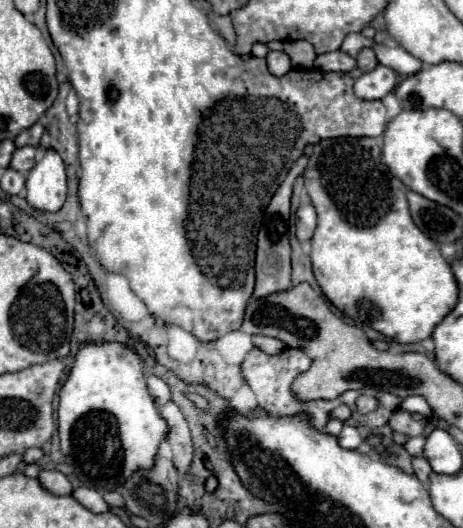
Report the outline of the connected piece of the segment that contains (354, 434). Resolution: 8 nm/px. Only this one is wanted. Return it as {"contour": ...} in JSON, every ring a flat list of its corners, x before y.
{"contour":[[344,426,342,432,338,434,338,444,346,450,356,450,360,444,362,444,364,436,362,436,362,430,356,428,356,426]]}

